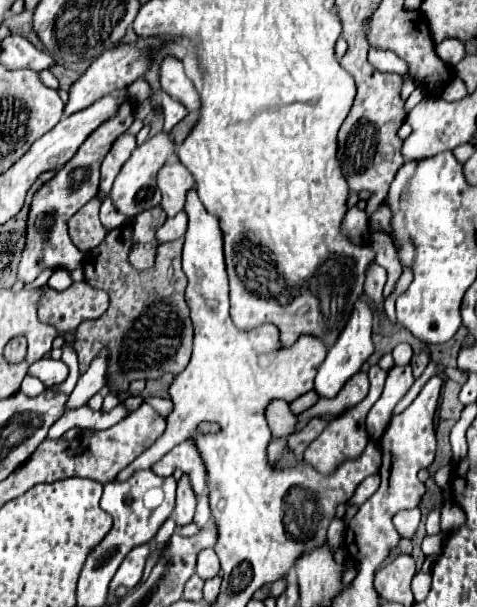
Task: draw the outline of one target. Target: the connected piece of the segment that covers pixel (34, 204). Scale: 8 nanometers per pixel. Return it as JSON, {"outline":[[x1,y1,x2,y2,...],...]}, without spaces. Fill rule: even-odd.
{"outline":[[123,102,115,116,105,120,95,132,89,134,89,138,79,146,75,156,55,172,55,176,45,182,31,200,29,216,27,216,27,230,25,230,25,248,17,266,17,280,23,284,33,282,43,270,75,270,81,266,83,252,71,242,67,234,67,220,81,208,85,206,91,198,95,198,99,190,99,166,103,158,107,156,111,144,121,136,133,122,133,108,129,102]]}

